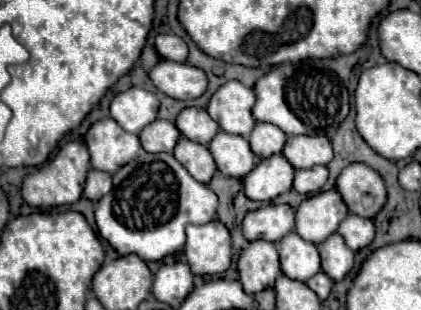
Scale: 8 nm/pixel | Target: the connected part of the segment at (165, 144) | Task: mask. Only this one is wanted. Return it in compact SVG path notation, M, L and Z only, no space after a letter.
M156 119L150 125L146 125L140 133L142 147L150 153L160 153L160 151L172 153L178 139L180 139L180 131L176 123L168 119Z

